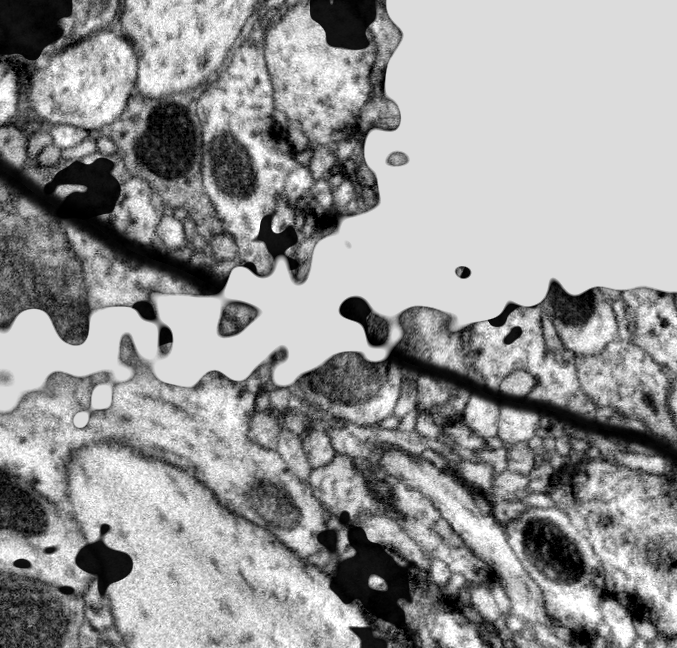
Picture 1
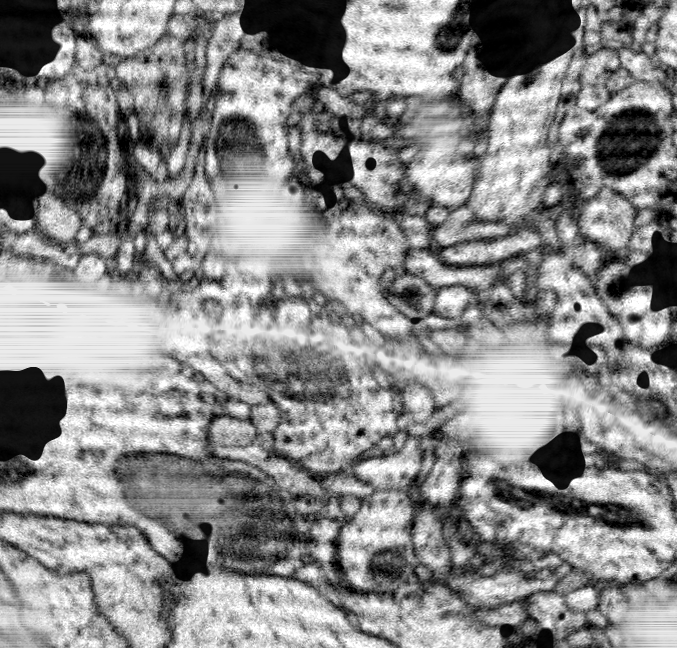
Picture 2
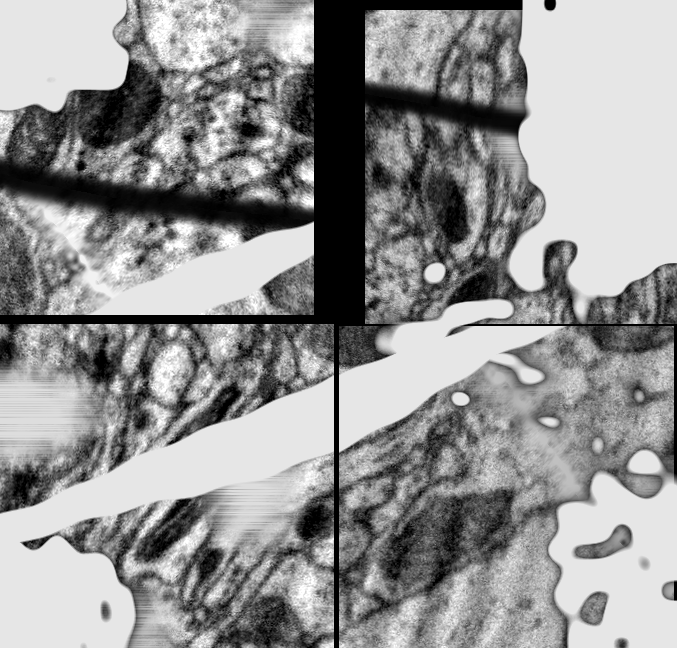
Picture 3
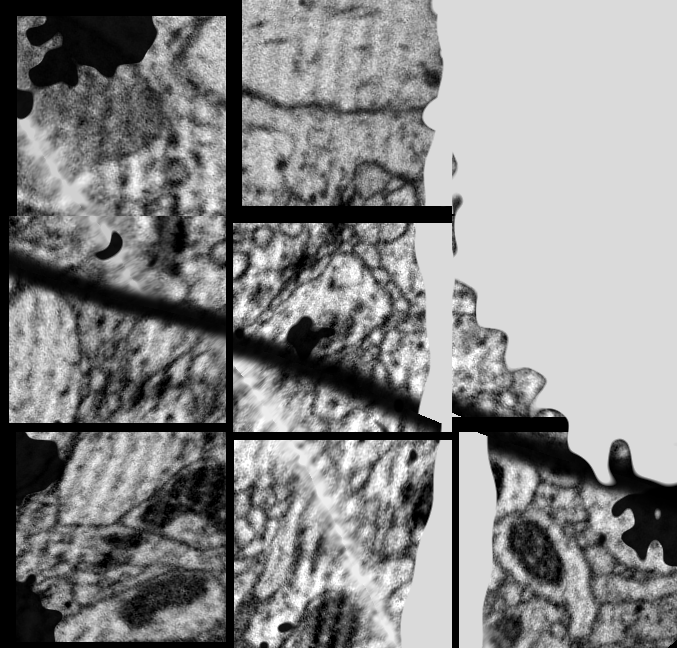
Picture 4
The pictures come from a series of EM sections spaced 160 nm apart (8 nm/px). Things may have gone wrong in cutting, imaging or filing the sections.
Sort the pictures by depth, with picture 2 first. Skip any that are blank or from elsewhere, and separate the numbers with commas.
2, 3, 1, 4

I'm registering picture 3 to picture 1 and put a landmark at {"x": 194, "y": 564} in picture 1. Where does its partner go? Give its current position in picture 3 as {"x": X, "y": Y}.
{"x": 505, "y": 606}

